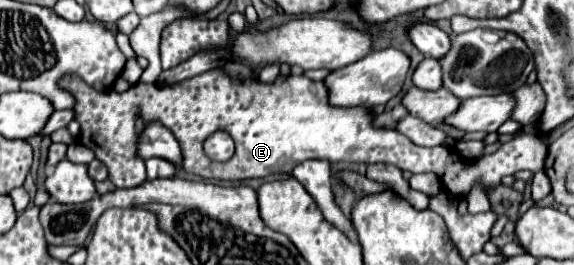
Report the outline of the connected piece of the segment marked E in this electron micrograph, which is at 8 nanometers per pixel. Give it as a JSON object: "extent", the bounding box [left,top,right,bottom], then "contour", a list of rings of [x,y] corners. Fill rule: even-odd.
{"extent":[60,71,548,201],"contour":[[[206,71],[198,77],[186,79],[184,83],[176,83],[172,87],[158,87],[148,83],[136,83],[124,93],[118,93],[114,89],[110,91],[96,91],[88,87],[86,83],[80,83],[80,79],[64,79],[60,83],[64,89],[72,91],[76,97],[76,121],[80,123],[80,143],[90,147],[96,153],[96,159],[100,159],[108,171],[110,181],[116,187],[136,187],[146,180],[146,167],[143,159],[136,159],[136,113],[142,115],[144,121],[160,121],[164,127],[172,131],[176,141],[182,149],[182,171],[192,173],[204,179],[224,179],[224,181],[242,181],[252,177],[268,177],[276,173],[290,173],[296,165],[308,159],[324,159],[330,163],[352,163],[352,165],[374,165],[374,163],[388,163],[396,165],[402,171],[410,173],[426,173],[432,171],[440,177],[442,187],[446,193],[450,193],[456,201],[468,201],[468,195],[474,187],[480,187],[484,193],[496,189],[502,185],[502,179],[508,175],[514,175],[518,171],[530,169],[530,171],[542,171],[544,161],[548,155],[548,149],[540,143],[538,135],[518,135],[516,139],[504,143],[496,153],[484,155],[480,159],[466,159],[462,157],[454,147],[420,147],[412,143],[406,135],[400,131],[394,131],[392,127],[374,127],[374,113],[368,107],[336,107],[328,101],[328,91],[322,81],[310,81],[304,75],[290,75],[288,79],[278,77],[274,85],[264,85],[258,79],[256,81],[230,81],[222,71]],[[224,129],[232,135],[236,143],[236,153],[228,163],[216,163],[210,161],[202,151],[202,141],[208,137],[208,133]]]}

